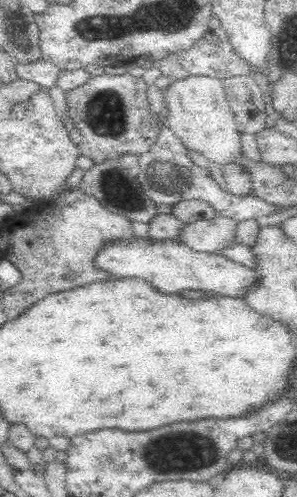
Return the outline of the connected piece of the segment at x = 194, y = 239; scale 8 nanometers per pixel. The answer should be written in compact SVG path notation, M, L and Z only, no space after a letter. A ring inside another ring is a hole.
M216 214L213 219L188 224L181 240L195 251L222 253L224 249L241 244L236 241L238 221Z

